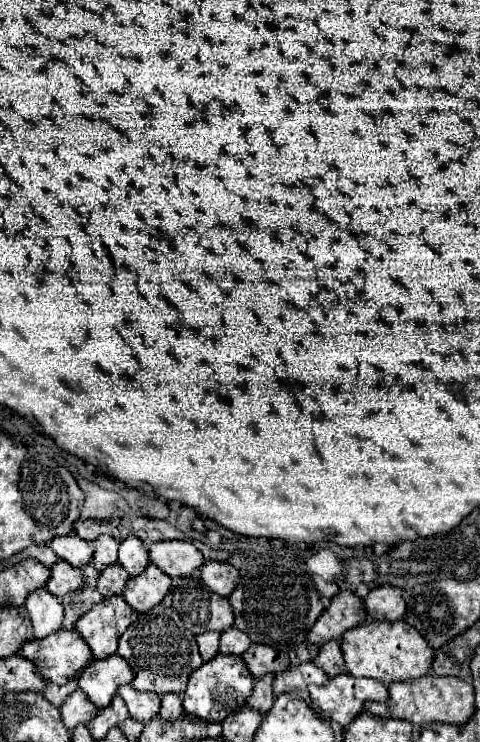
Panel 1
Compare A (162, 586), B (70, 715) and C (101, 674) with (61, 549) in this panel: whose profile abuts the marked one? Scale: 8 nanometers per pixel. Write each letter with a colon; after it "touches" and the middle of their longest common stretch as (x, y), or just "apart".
A: apart
B: apart
C: apart

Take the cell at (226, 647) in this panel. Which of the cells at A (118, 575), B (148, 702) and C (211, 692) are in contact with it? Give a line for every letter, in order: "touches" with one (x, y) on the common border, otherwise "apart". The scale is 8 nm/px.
A: apart
B: apart
C: touches (230, 654)

